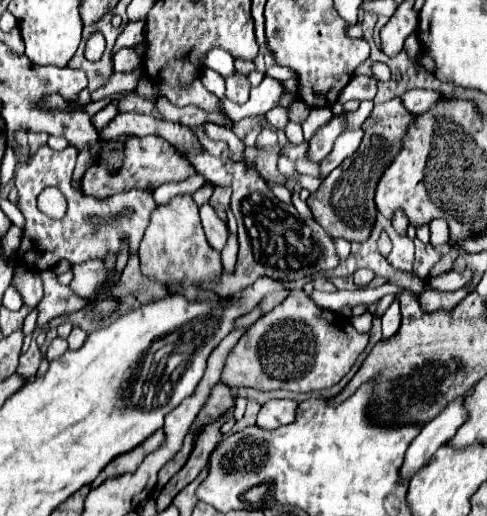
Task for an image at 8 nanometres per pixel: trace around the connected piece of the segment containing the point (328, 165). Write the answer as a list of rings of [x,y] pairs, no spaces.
[[[345,130],[337,142],[335,142],[335,148],[331,150],[329,156],[325,156],[319,164],[319,172],[321,176],[327,176],[331,174],[333,168],[337,168],[347,156],[351,156],[357,148],[359,148],[359,142],[361,142],[361,136],[363,136],[363,130]]]

